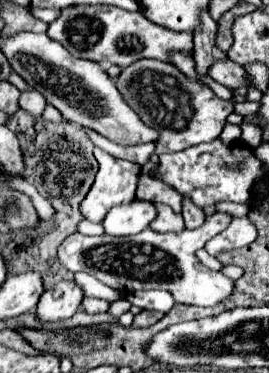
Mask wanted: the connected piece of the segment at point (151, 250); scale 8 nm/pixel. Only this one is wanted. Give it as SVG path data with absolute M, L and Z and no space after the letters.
M215 213L207 217L199 229L185 229L181 233L155 233L151 229L145 229L143 233L137 233L133 237L89 237L73 233L59 245L59 263L73 273L85 271L121 293L163 289L169 291L177 303L213 307L231 295L233 281L221 271L211 271L203 267L195 251L203 247L213 235L221 233L229 225L229 221L229 215Z

